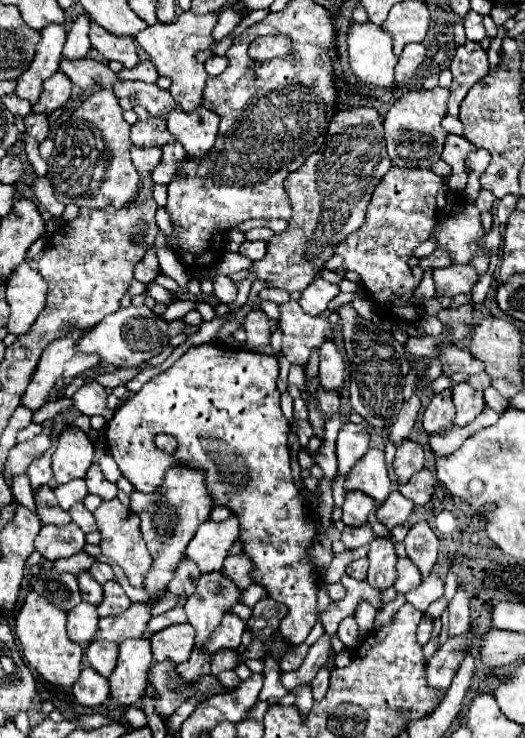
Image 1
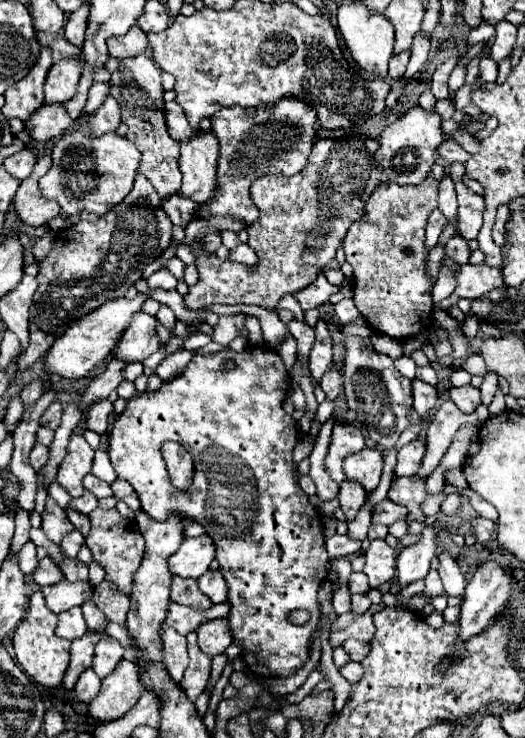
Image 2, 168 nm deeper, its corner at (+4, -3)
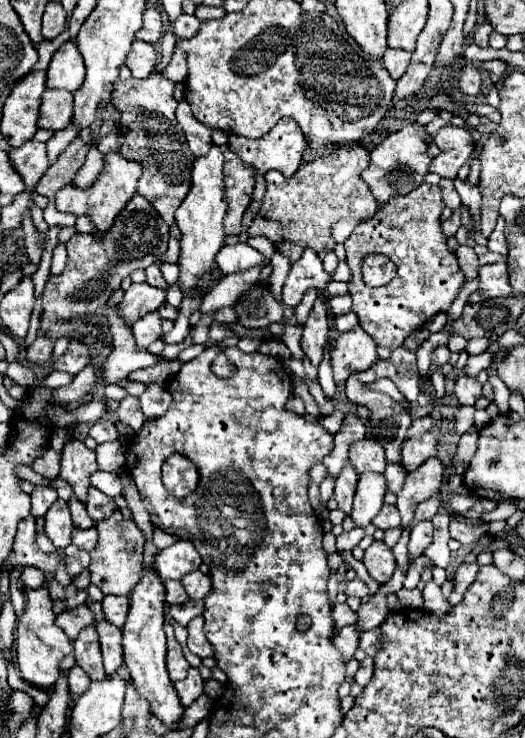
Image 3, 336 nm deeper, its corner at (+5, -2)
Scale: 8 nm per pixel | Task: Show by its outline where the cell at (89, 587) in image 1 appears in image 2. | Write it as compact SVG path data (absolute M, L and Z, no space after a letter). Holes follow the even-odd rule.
M87 600L81 604L83 616L87 620L87 628L105 628L107 626L107 618L105 614L97 608L97 604L93 600Z

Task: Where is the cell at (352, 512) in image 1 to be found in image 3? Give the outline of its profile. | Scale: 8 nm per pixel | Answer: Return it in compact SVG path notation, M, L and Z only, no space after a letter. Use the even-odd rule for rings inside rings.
M346 465L344 471L336 477L336 489L334 489L334 499L338 503L338 509L342 509L346 515L352 511L352 499L358 487L358 473L354 471L352 465Z

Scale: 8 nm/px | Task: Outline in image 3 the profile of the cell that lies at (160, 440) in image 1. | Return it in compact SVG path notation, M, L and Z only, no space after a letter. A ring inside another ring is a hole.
M174 453L166 459L166 463L162 467L162 477L164 477L166 489L174 497L188 497L190 493L194 493L194 489L198 487L198 481L200 481L196 465L178 453Z

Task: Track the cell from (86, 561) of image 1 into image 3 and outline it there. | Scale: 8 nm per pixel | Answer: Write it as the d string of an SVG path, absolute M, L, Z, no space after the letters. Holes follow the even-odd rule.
M26 567L26 569L22 571L20 581L22 581L26 587L36 589L36 587L40 587L40 585L44 583L44 573L42 573L40 569L36 569L36 567Z

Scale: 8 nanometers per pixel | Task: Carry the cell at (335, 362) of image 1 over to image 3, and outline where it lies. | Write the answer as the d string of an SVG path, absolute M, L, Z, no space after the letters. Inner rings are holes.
M316 299L308 319L304 321L304 333L302 333L302 339L300 339L300 347L310 357L314 367L318 367L320 361L322 361L322 351L324 351L324 345L326 345L328 331L330 331L328 307L322 299Z

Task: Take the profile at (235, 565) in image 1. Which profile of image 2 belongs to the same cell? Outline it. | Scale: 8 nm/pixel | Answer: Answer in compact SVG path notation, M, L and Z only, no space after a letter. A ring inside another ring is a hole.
M209 570L209 572L205 572L197 582L199 582L199 588L201 588L215 604L227 600L229 588L227 588L227 582L225 582L225 578L221 576L219 570L215 570L215 572Z

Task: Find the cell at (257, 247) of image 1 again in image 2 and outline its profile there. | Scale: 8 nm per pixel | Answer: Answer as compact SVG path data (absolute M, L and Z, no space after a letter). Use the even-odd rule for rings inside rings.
M239 244L237 248L231 250L229 260L235 260L235 262L247 264L247 266L253 266L253 264L257 264L257 254L253 252L253 248L249 244Z

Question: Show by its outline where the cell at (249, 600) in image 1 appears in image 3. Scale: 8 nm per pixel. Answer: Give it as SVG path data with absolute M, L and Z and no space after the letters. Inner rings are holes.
M188 599L186 603L182 605L172 605L170 607L170 615L174 617L176 623L180 623L182 627L186 627L194 617L202 615L204 613L204 603L202 601L194 601L194 599Z

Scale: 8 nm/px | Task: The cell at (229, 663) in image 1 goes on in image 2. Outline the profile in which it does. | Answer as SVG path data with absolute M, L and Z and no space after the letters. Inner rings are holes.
M195 630L187 634L187 640L189 640L189 666L185 670L181 686L183 686L183 690L187 694L187 698L191 702L195 702L197 696L205 690L205 686L209 682L211 660L213 658L199 650L199 646L197 646L197 632Z

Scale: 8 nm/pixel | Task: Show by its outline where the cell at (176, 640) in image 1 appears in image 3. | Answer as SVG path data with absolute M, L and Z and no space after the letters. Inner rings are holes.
M164 623L164 631L166 631L166 639L168 639L168 653L166 653L166 669L170 673L172 683L182 681L190 669L188 661L182 655L182 647L174 637L174 629L170 623Z

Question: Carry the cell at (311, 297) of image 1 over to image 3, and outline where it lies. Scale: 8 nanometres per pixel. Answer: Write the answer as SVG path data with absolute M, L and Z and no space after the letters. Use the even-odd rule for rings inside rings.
M306 249L302 257L292 265L292 271L282 289L282 303L294 309L310 287L324 289L330 281L332 277L324 271L322 259L318 257L318 253L312 249Z

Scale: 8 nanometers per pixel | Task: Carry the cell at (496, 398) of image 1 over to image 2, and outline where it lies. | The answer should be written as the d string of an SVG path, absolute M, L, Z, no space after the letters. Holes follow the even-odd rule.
M445 400L439 408L431 410L431 418L427 422L427 452L419 476L427 478L433 472L433 468L441 462L443 454L449 450L453 436L463 424L481 426L488 419L489 411L483 404L470 415L463 414L451 400Z

